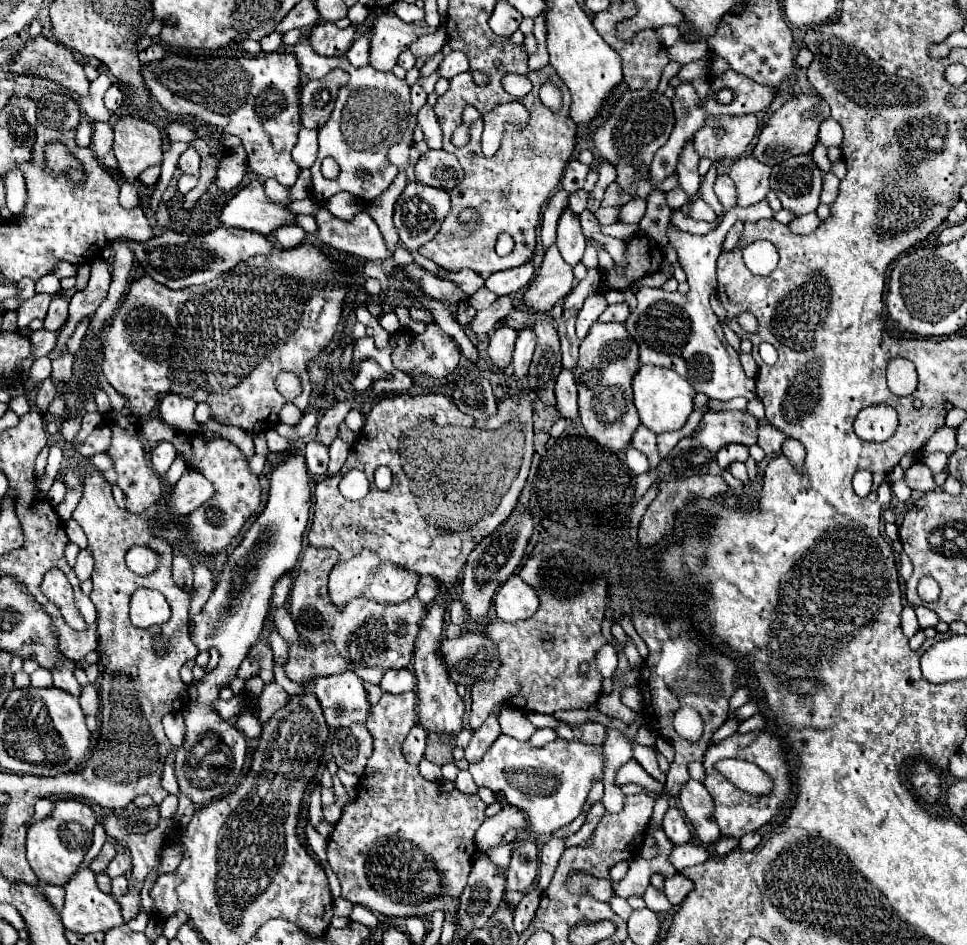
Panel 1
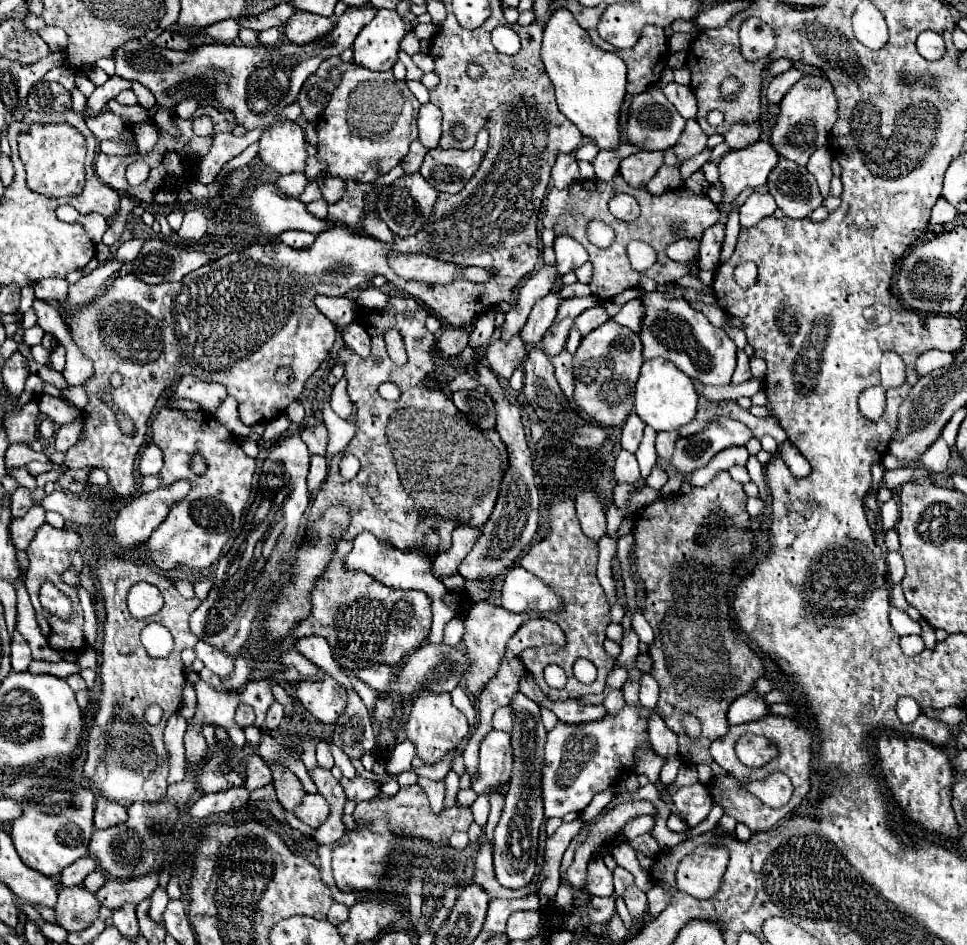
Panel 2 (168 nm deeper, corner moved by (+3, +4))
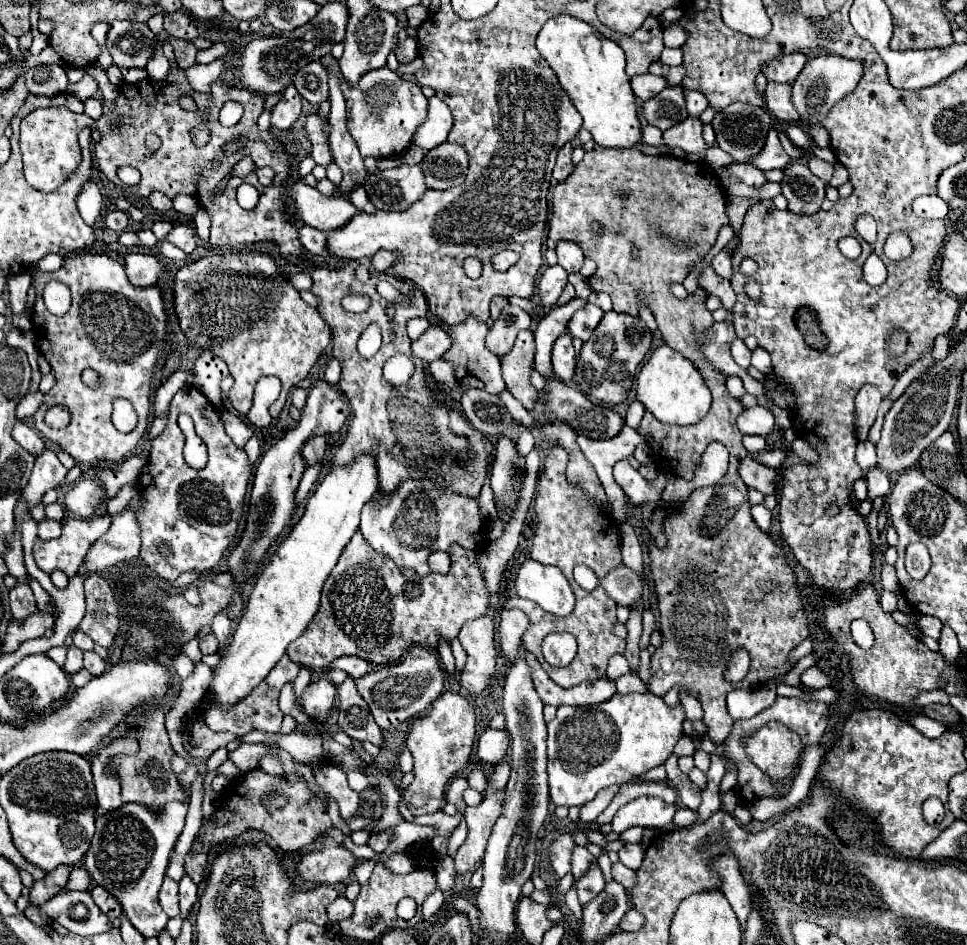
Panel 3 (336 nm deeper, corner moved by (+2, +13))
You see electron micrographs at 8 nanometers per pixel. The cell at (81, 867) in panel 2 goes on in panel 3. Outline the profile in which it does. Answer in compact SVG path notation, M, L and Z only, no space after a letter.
M61 866L61 868L55 868L53 872L47 872L47 876L43 880L37 880L33 884L31 904L43 904L49 898L53 898L59 890L63 890L67 886L69 874L71 874L69 866Z

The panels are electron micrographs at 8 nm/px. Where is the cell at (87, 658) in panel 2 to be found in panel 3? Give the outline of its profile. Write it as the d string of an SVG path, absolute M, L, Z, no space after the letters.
M85 652L85 668L95 674L95 676L101 676L105 672L105 662L103 658L97 654L97 652Z

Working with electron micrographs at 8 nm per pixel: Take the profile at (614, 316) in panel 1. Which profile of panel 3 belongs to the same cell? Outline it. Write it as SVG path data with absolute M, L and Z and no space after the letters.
M587 302L583 308L579 308L573 314L573 318L569 322L569 332L585 342L591 336L591 332L595 330L595 326L599 324L601 316L603 316L603 310L599 306L595 306L595 304Z

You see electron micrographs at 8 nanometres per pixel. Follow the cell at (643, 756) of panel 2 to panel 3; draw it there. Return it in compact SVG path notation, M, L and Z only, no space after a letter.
M683 735L677 742L673 753L678 756L693 756L696 751L693 739L689 736Z

